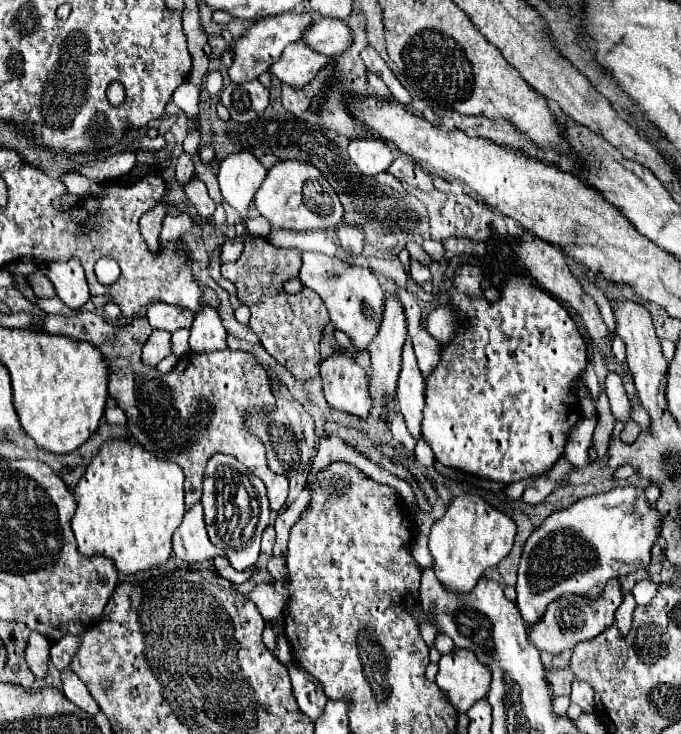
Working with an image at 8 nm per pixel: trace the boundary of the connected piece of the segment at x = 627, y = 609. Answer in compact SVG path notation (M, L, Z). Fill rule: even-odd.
M625 593L623 603L619 605L619 609L617 609L617 613L615 613L615 625L619 627L619 631L621 631L623 637L625 637L625 635L629 633L629 629L631 629L631 617L633 617L635 607L637 607L637 603L635 603L635 599L631 597L631 593Z

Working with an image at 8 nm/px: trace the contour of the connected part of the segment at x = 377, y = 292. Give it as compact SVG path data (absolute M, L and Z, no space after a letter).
M305 251L301 255L303 265L299 271L299 279L305 287L313 289L323 303L329 309L331 323L335 329L341 329L349 339L351 345L357 353L365 351L369 343L375 339L381 321L383 321L383 305L385 305L385 291L381 289L377 277L371 273L367 267L355 267L355 265L345 265L339 259L327 257L323 253L311 253Z

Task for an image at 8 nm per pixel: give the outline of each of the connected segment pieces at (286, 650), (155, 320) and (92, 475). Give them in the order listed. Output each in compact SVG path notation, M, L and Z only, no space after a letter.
M279 635L277 641L275 641L275 657L283 663L283 665L291 665L293 663L293 647L291 643L287 641L285 635Z
M151 303L147 307L147 321L151 329L165 329L165 331L175 331L181 327L189 327L193 321L193 311L179 309L175 305L167 303Z
M109 441L91 461L85 475L75 487L77 511L71 519L71 529L77 539L77 549L85 557L107 557L123 575L135 575L165 565L171 557L171 539L183 521L183 471L171 461L159 461L135 441Z

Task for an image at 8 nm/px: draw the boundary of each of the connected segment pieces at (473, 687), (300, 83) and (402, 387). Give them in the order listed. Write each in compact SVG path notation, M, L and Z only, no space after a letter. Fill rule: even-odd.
M453 649L439 659L437 685L457 713L467 713L487 695L489 673L469 649Z
M295 41L295 43L287 45L287 49L279 57L279 61L275 61L271 65L271 73L281 83L301 89L315 77L315 73L319 73L319 69L323 65L327 65L327 61L331 61L331 59L307 49L301 41Z
M411 339L403 345L403 363L399 373L399 387L397 387L399 409L405 419L405 425L415 441L421 437L421 411L423 411L423 375L417 367L417 359L413 353Z

